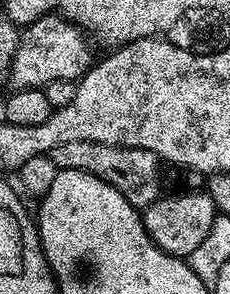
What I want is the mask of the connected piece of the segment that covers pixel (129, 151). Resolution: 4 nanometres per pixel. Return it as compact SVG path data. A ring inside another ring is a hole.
M78 141L77 143L61 143L53 147L49 154L55 166L60 169L85 171L97 175L97 179L105 179L109 187L117 187L125 199L135 209L140 211L152 205L161 195L159 189L159 156L153 151L145 151L141 147L117 147L109 143L93 143L92 141Z

